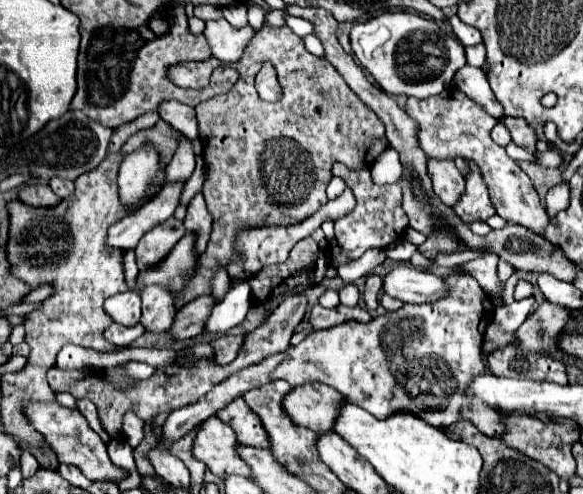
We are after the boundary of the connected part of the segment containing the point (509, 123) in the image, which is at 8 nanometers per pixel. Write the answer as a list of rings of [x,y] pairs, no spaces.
[[[505,118],[501,122],[509,128],[515,144],[519,144],[521,148],[527,148],[529,152],[535,152],[535,146],[537,146],[539,138],[537,138],[537,132],[525,120],[521,120],[521,118]]]

